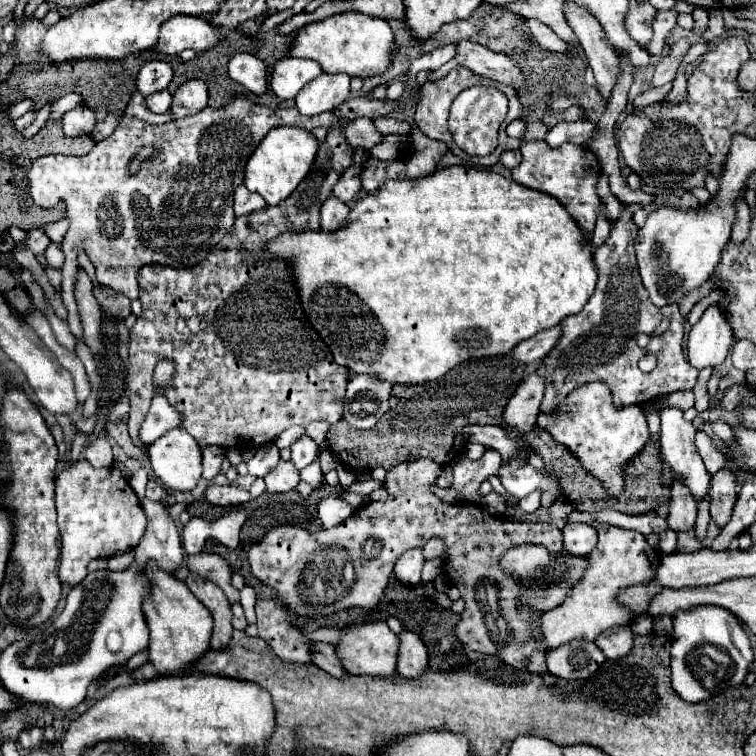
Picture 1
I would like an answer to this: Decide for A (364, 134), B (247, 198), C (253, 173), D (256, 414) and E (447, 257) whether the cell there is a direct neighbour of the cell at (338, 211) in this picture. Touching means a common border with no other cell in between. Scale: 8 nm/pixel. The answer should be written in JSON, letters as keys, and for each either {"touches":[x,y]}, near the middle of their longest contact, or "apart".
{"A":"apart","B":"apart","C":"apart","D":{"touches":[320,210]},"E":{"touches":[340,226]}}

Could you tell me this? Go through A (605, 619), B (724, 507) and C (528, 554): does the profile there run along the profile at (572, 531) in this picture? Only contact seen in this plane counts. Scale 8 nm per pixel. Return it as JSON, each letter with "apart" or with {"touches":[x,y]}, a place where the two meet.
{"A":{"touches":[597,539]},"B":"apart","C":{"touches":[573,553]}}

